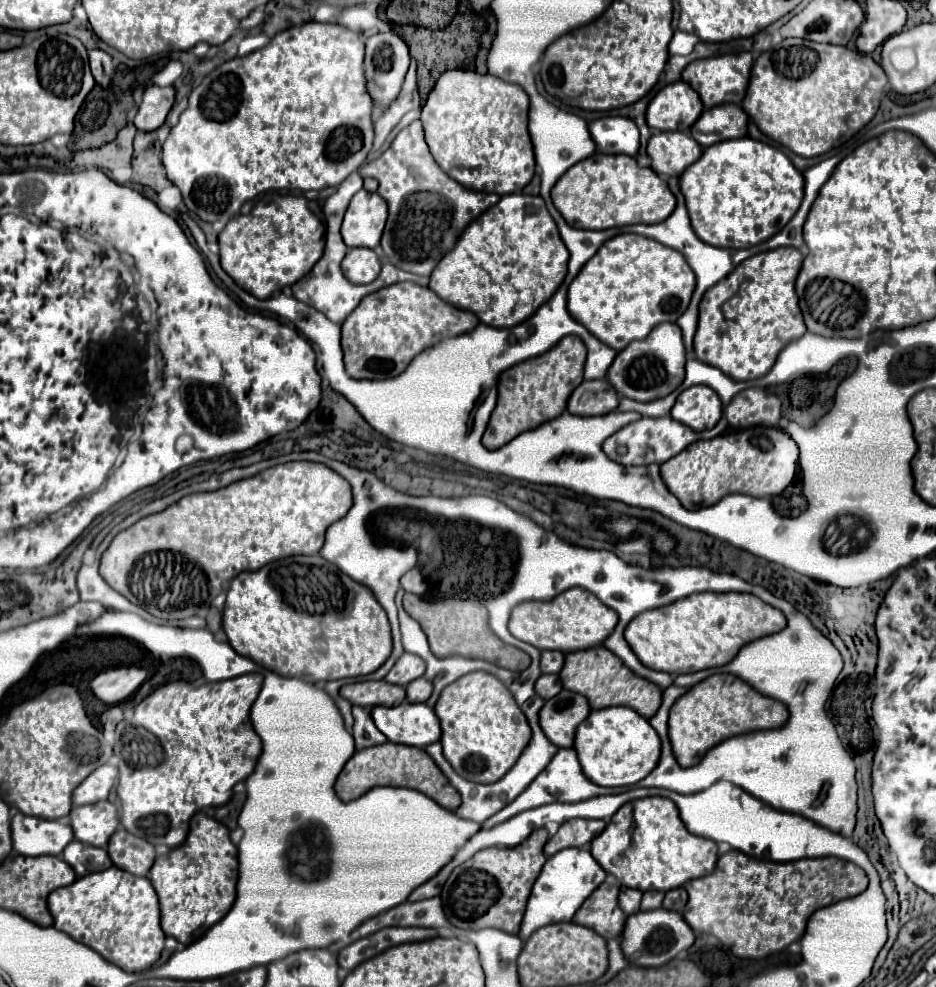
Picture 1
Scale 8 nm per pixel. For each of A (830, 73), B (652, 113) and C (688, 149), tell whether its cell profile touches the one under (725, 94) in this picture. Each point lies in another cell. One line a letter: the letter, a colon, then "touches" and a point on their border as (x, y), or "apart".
A: touches (749, 80)
B: touches (695, 91)
C: apart

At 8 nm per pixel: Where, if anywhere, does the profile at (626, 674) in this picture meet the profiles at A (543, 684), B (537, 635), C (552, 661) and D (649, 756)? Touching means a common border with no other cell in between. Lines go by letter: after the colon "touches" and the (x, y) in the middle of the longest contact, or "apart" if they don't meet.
A: touches (561, 681)
B: touches (583, 649)
C: touches (563, 664)
D: touches (622, 705)

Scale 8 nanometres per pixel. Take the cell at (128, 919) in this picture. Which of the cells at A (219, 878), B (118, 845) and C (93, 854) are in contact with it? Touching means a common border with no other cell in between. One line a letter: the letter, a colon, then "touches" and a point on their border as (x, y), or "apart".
A: touches (158, 904)
B: touches (128, 871)
C: touches (95, 871)

